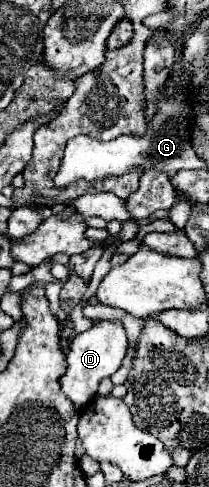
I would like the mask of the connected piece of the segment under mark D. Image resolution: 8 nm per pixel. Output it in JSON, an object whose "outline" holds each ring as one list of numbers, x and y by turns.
{"outline":[[95,322,91,330,79,334,67,352,67,372,59,378,63,394,73,402,75,408,85,408,95,396,97,386,103,378,115,374,127,352,127,334,121,322]]}

